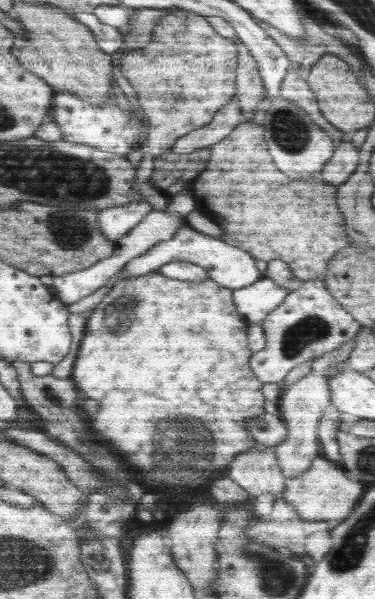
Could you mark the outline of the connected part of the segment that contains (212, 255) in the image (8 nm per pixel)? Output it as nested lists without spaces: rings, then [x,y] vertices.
[[[186,225],[186,227],[179,227],[173,238],[159,242],[145,254],[130,260],[123,268],[125,270],[123,277],[116,283],[126,281],[131,277],[141,276],[142,274],[157,272],[162,264],[176,260],[189,261],[202,266],[207,272],[209,279],[233,290],[251,286],[251,284],[263,277],[259,268],[255,265],[254,256],[240,248],[227,244],[221,239],[204,235],[202,232]]]

